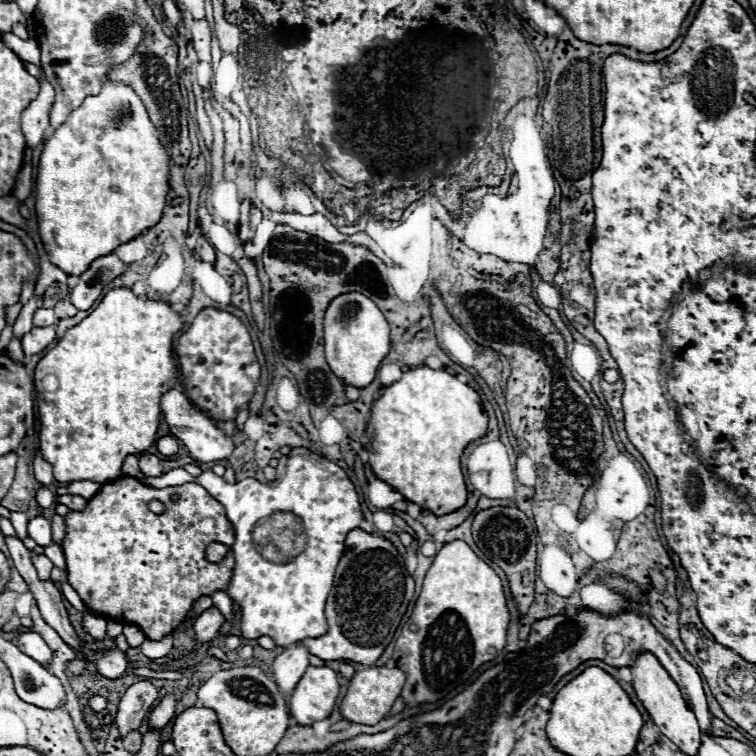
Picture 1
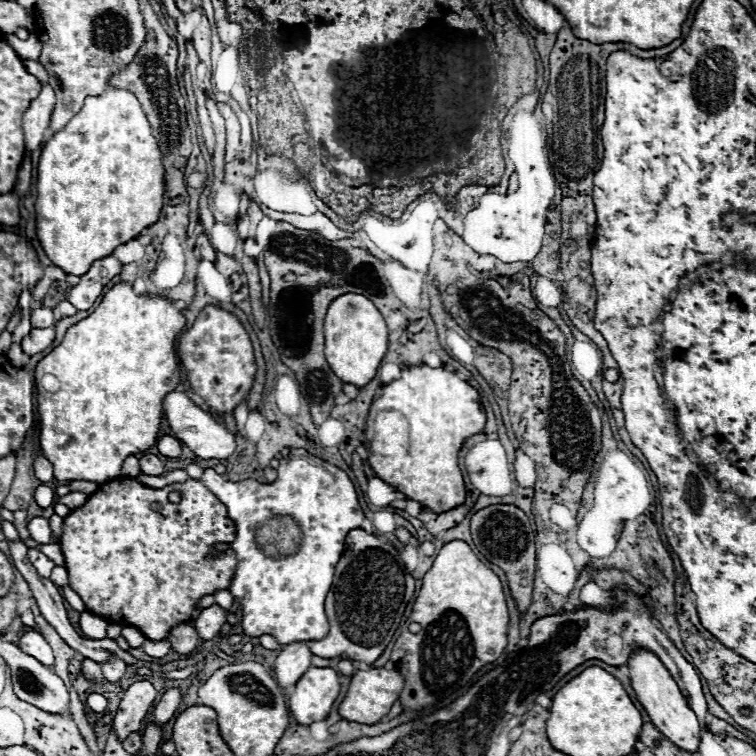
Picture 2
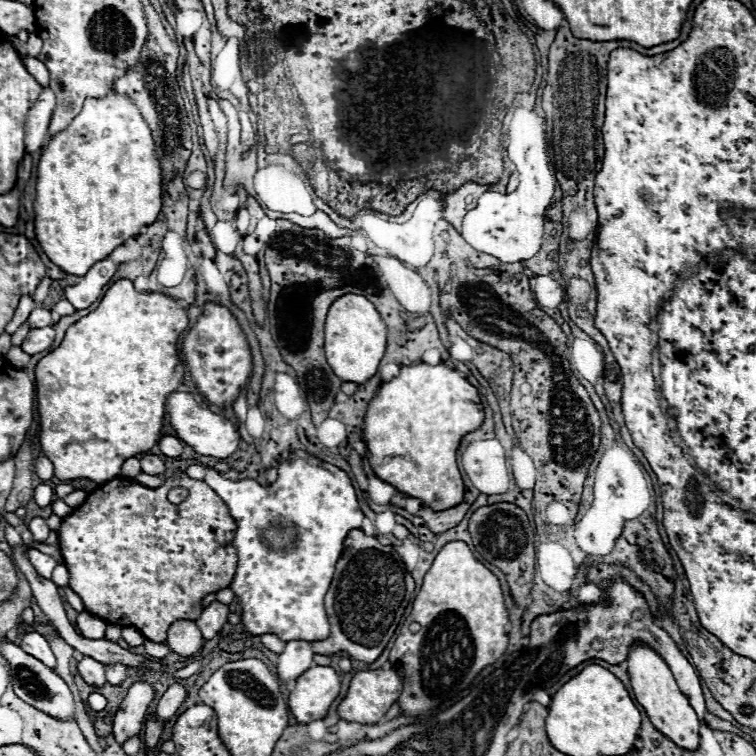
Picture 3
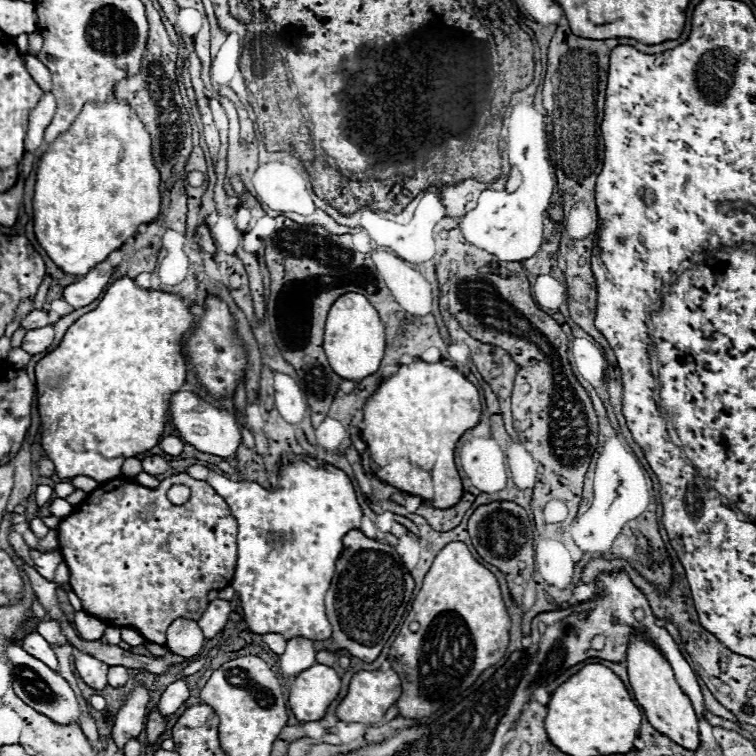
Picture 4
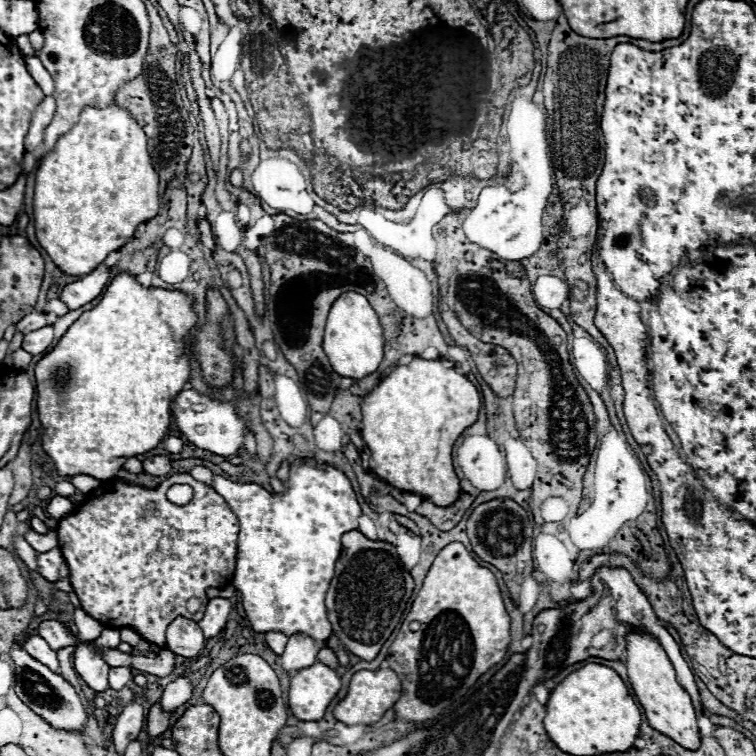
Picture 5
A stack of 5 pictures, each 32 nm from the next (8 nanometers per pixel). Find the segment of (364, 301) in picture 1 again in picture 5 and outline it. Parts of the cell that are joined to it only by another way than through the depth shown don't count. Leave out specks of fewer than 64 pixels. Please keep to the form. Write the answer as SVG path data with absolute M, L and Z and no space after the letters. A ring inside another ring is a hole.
M358 292L342 294L330 308L324 332L324 352L328 354L332 368L340 376L348 376L354 380L364 378L366 374L372 374L382 362L382 348L384 348L382 326L368 300Z

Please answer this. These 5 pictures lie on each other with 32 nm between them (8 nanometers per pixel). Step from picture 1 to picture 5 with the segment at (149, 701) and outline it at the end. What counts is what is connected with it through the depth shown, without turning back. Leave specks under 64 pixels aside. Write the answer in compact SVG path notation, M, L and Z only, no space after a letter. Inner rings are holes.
M134 696L130 704L124 706L124 712L118 716L118 722L114 726L114 746L118 754L124 754L126 746L138 738L144 724L144 712L142 712L142 698Z

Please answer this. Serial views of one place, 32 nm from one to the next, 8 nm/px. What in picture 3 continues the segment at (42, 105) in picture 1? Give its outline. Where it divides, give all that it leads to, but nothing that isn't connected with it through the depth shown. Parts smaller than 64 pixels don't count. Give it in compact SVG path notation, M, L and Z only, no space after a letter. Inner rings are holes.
M44 88L38 102L30 108L26 116L26 140L24 142L26 142L28 152L36 152L44 144L46 130L54 114L54 106L56 106L54 92L50 88Z

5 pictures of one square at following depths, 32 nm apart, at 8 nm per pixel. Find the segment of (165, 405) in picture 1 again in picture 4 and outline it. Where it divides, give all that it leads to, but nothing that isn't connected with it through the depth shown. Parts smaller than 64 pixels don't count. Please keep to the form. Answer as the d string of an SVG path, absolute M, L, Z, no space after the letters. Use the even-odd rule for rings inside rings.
M176 392L170 400L170 416L182 440L192 444L200 452L228 458L238 450L242 442L242 422L238 420L238 416L232 410L224 408L222 404L210 402L194 392ZM194 408L202 408L202 410L194 410Z

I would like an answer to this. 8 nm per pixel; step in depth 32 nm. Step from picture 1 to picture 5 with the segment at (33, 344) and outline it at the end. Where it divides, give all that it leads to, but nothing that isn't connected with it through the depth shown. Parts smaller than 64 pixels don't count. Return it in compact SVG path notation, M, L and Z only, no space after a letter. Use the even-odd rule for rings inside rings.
M44 326L44 328L40 328L36 332L30 332L30 334L24 336L22 348L26 352L30 352L30 354L42 354L52 344L52 336L54 336L52 326Z

